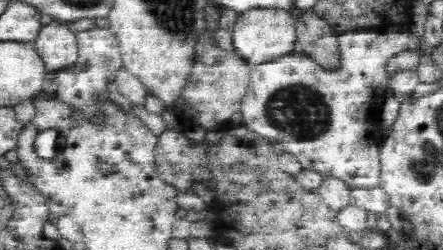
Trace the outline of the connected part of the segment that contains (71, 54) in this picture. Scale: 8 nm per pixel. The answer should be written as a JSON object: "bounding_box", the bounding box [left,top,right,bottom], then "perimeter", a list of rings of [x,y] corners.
{"bounding_box":[36,21,79,73],"perimeter":[[[59,21],[42,27],[36,41],[36,50],[49,73],[67,68],[71,70],[75,68],[79,59],[76,32],[69,30]]]}

